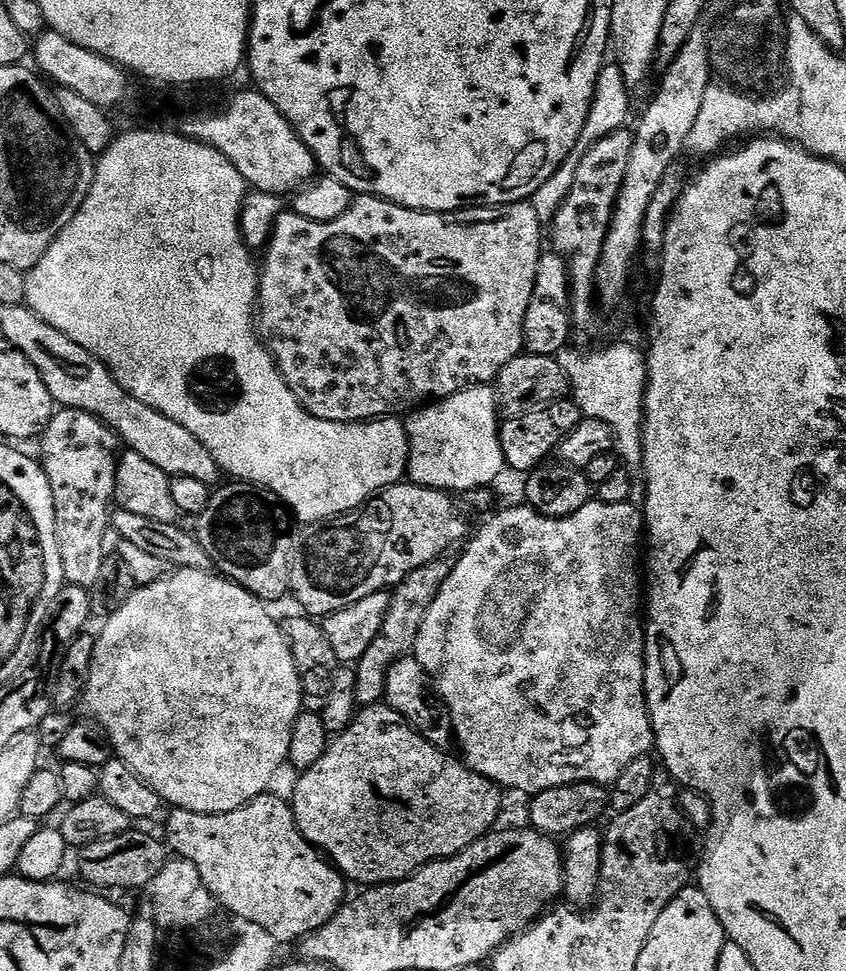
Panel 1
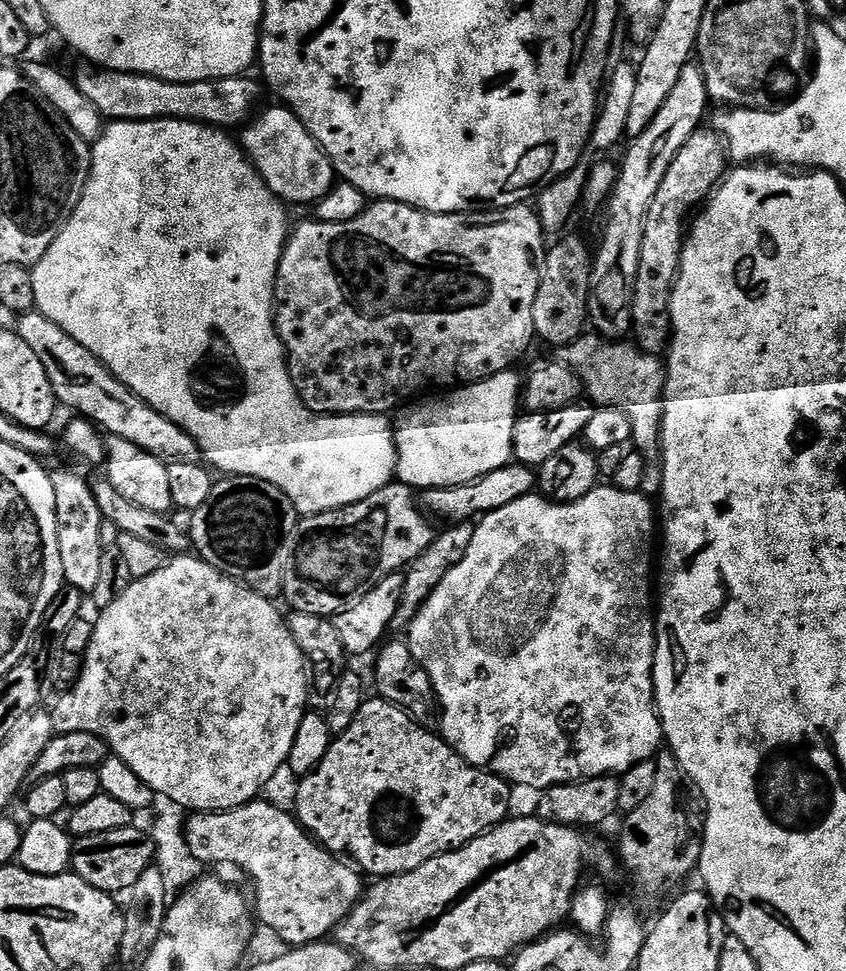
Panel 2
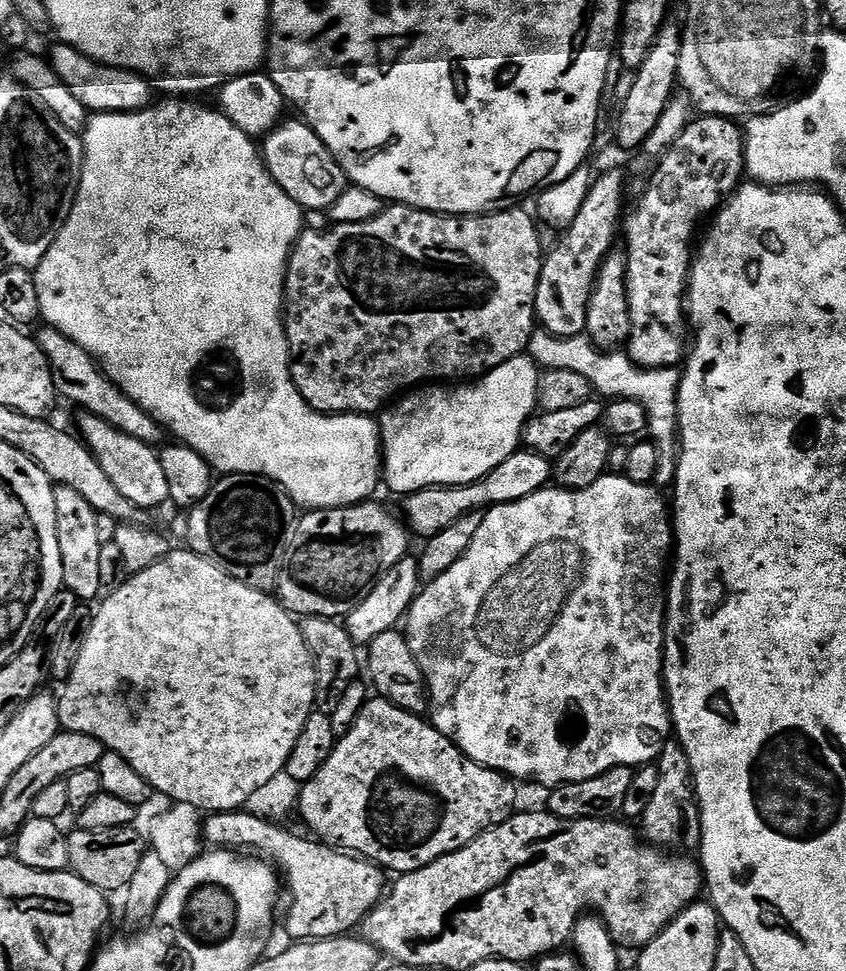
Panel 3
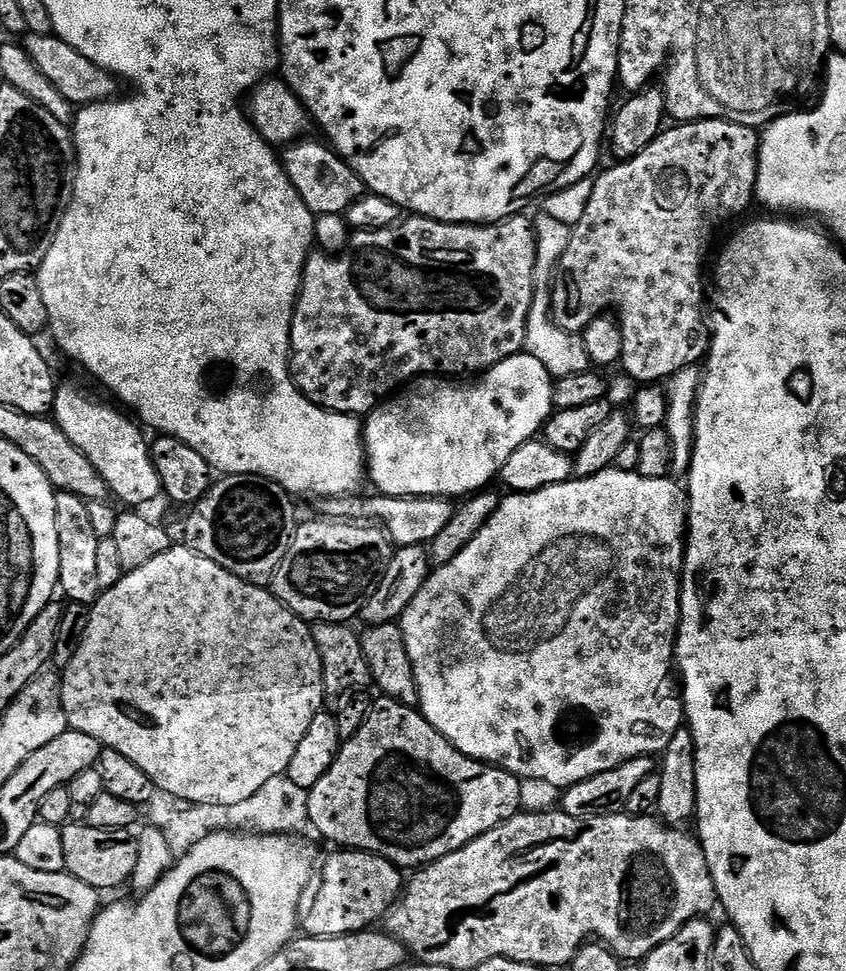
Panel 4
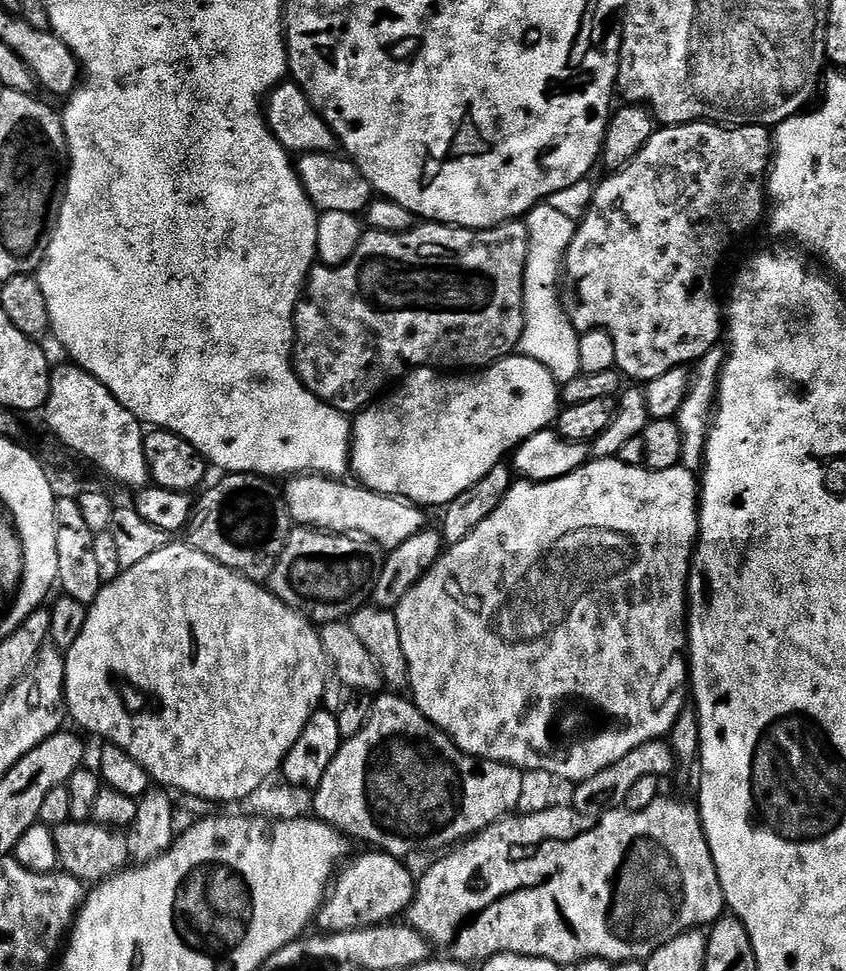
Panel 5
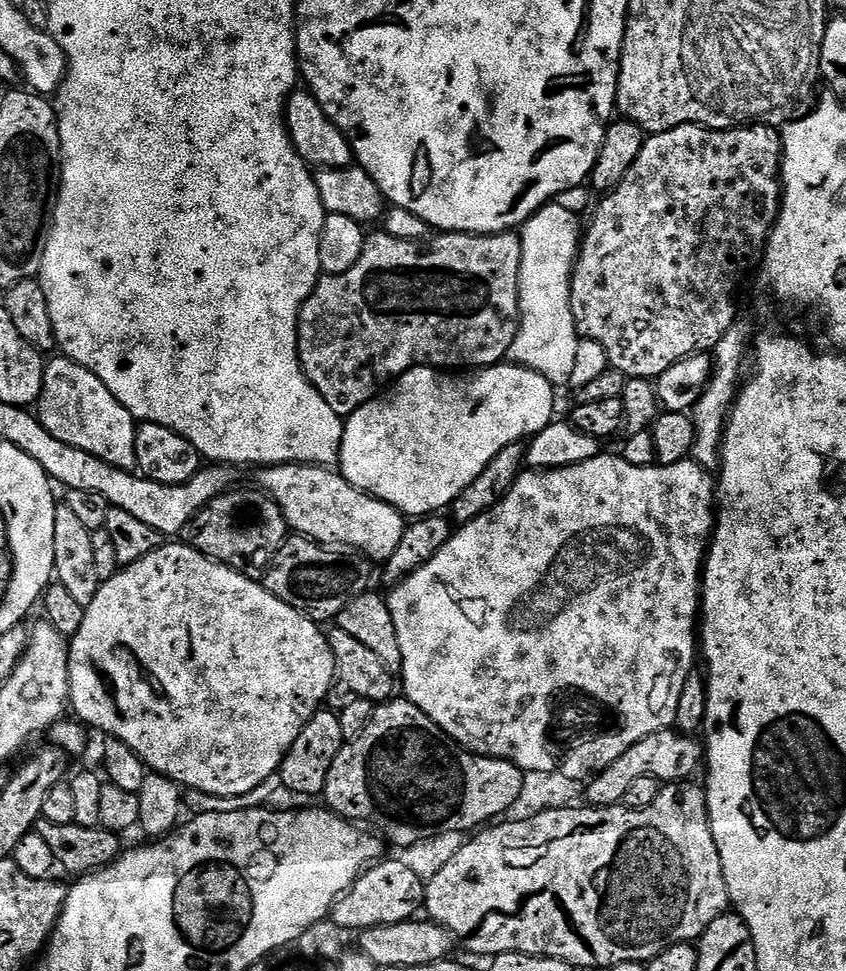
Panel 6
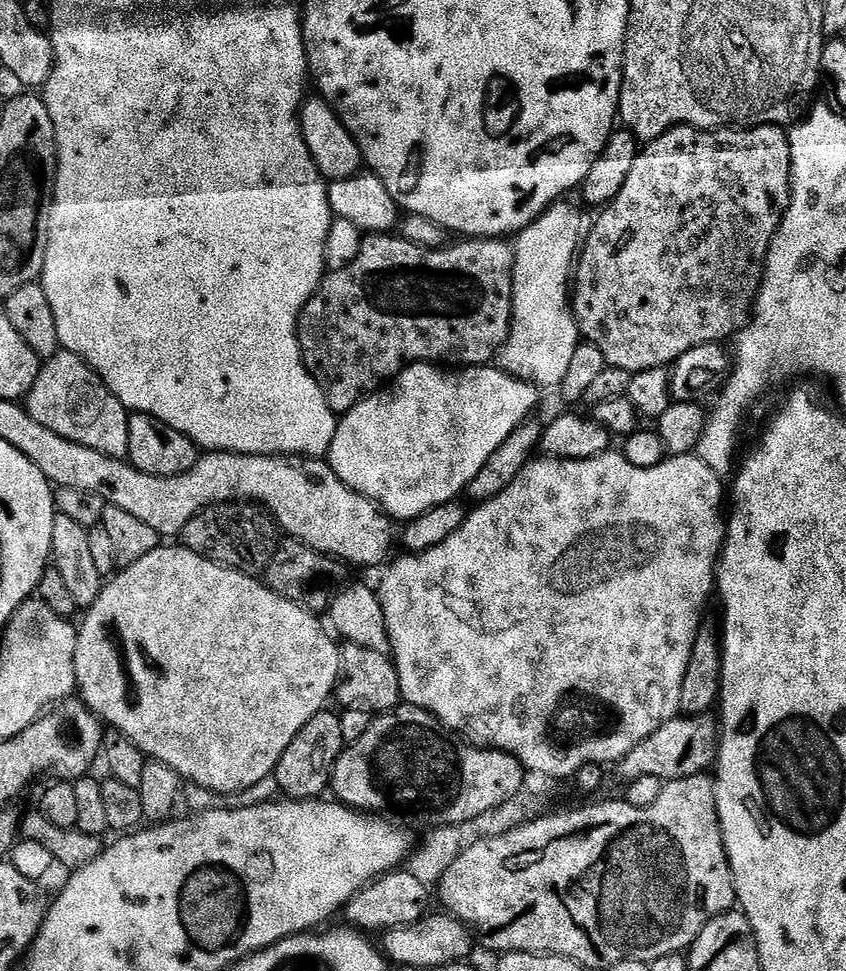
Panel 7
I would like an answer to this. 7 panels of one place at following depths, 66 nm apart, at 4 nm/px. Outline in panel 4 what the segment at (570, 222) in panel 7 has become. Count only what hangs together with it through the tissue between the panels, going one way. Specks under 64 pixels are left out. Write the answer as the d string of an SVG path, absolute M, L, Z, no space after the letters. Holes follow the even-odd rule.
M540 214L534 220L536 234L536 283L540 285L532 293L532 305L526 322L526 338L524 339L524 352L527 355L538 358L542 366L554 378L578 374L589 371L590 361L586 354L586 346L583 339L577 333L567 332L556 325L550 311L551 297L547 287L550 277L555 273L562 254L566 254L566 246L570 246L572 228L566 222L558 222L555 218Z

